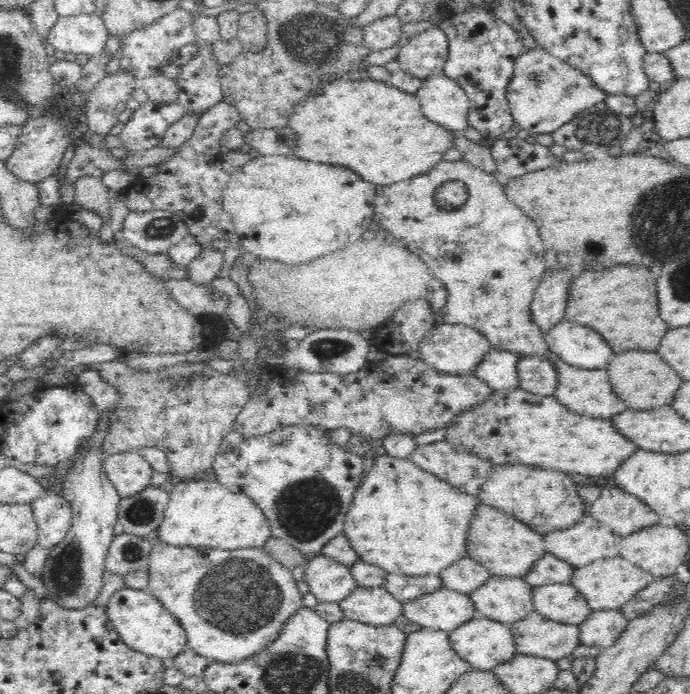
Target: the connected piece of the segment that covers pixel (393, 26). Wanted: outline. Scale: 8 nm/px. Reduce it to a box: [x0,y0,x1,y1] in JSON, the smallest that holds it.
[363,15,404,51]

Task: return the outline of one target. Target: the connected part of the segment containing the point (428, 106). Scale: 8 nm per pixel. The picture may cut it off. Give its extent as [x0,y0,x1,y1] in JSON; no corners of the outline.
[415,74,471,130]

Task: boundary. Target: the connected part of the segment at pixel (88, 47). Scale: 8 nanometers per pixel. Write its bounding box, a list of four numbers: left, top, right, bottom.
[47,13,109,57]

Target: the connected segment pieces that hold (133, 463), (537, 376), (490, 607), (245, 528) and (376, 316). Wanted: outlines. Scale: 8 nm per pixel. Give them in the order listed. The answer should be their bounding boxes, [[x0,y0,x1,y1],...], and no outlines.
[[102,451,153,499],[518,355,560,396],[470,577,534,625],[154,480,271,550],[247,238,434,331]]

